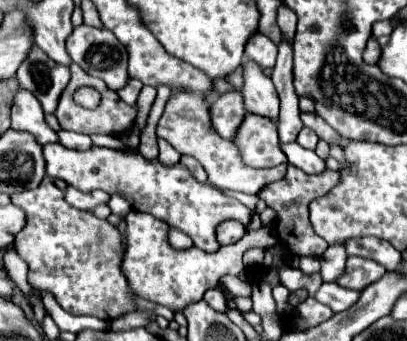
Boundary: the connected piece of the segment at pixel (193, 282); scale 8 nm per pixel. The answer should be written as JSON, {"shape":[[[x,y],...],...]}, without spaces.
{"shape":[[[130,211],[126,215],[126,253],[122,261],[124,275],[130,281],[130,287],[136,291],[138,297],[148,299],[152,303],[160,303],[170,307],[172,311],[186,307],[188,303],[200,301],[204,291],[214,289],[222,275],[238,275],[242,267],[242,255],[252,247],[272,247],[278,243],[272,227],[260,227],[256,231],[248,231],[238,243],[220,247],[214,253],[206,253],[198,247],[176,251],[170,247],[168,239],[168,225],[148,213]]]}

